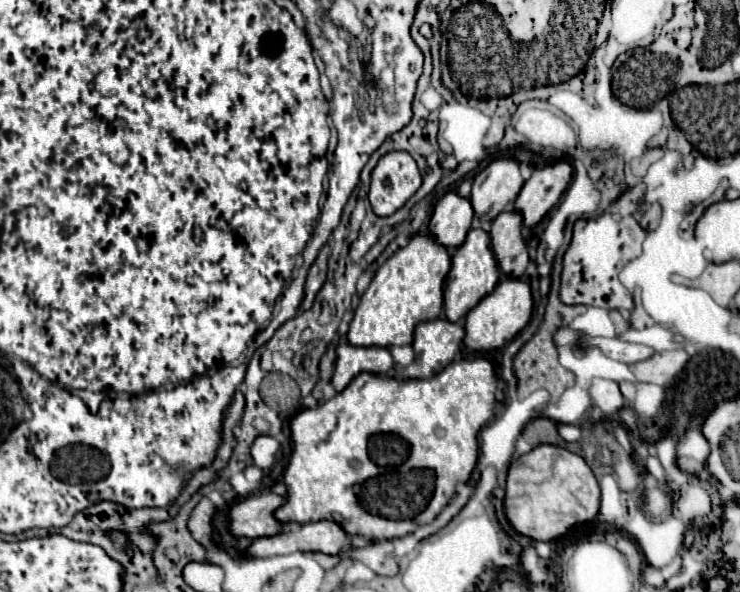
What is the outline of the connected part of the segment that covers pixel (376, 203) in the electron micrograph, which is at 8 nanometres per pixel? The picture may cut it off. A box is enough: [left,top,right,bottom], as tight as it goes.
[369,151,421,217]

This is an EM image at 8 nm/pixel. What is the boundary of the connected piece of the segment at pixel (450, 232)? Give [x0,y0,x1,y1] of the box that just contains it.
[429,191,475,249]

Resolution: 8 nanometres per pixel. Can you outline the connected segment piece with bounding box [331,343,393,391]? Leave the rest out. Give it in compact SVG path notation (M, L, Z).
M341 343L337 347L337 363L333 375L333 387L343 391L353 377L363 371L369 373L389 373L393 367L393 357L389 347L353 347L349 343Z

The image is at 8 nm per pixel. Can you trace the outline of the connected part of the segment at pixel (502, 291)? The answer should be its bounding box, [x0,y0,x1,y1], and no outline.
[465,277,533,351]

